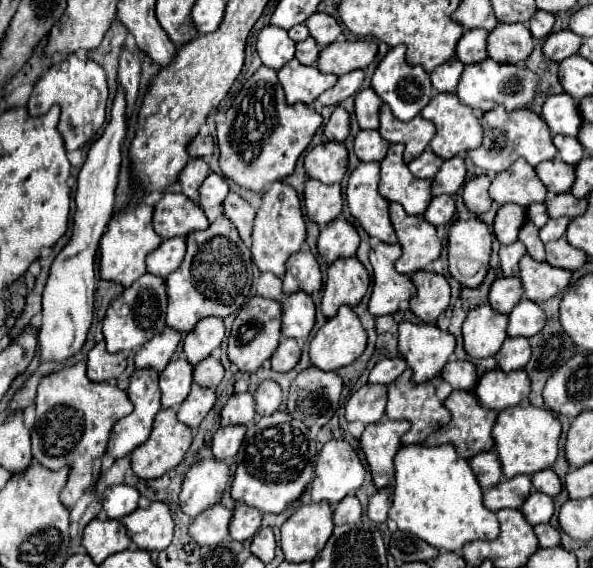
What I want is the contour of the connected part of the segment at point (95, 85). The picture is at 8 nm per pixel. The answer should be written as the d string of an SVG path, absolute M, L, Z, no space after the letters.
M70 54L64 62L54 64L34 86L30 100L28 100L28 112L32 116L46 114L52 104L60 104L62 116L60 116L60 134L64 136L66 150L76 150L84 146L106 122L106 104L108 104L108 86L106 86L106 72L100 64L80 58L76 54Z

